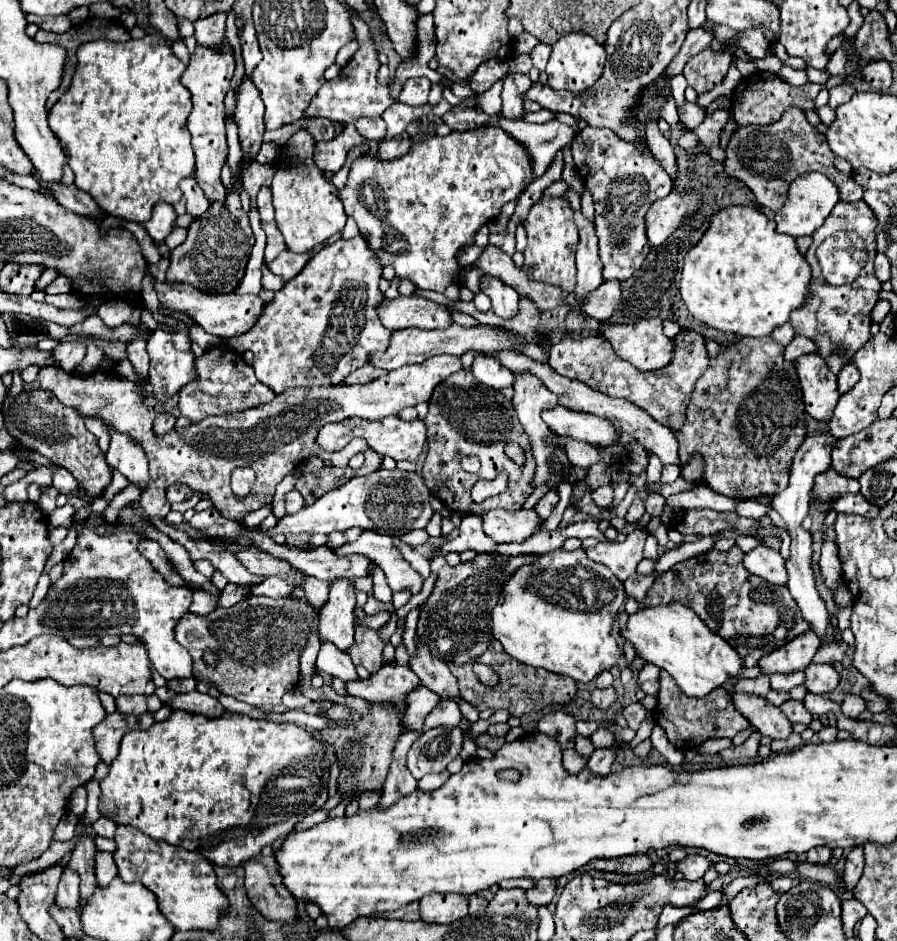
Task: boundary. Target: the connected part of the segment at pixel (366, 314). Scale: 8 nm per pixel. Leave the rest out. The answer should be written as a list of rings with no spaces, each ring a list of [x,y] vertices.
[[[363,236],[351,240],[337,240],[335,244],[325,246],[315,254],[307,266],[289,280],[283,290],[275,292],[273,302],[265,306],[259,322],[245,334],[229,338],[227,344],[233,346],[239,354],[253,352],[253,370],[257,380],[269,386],[275,394],[281,394],[287,388],[295,386],[335,386],[353,370],[369,364],[369,358],[377,350],[387,350],[391,332],[381,324],[377,316],[377,306],[383,302],[383,292],[379,290],[381,264],[377,256],[369,250]]]

